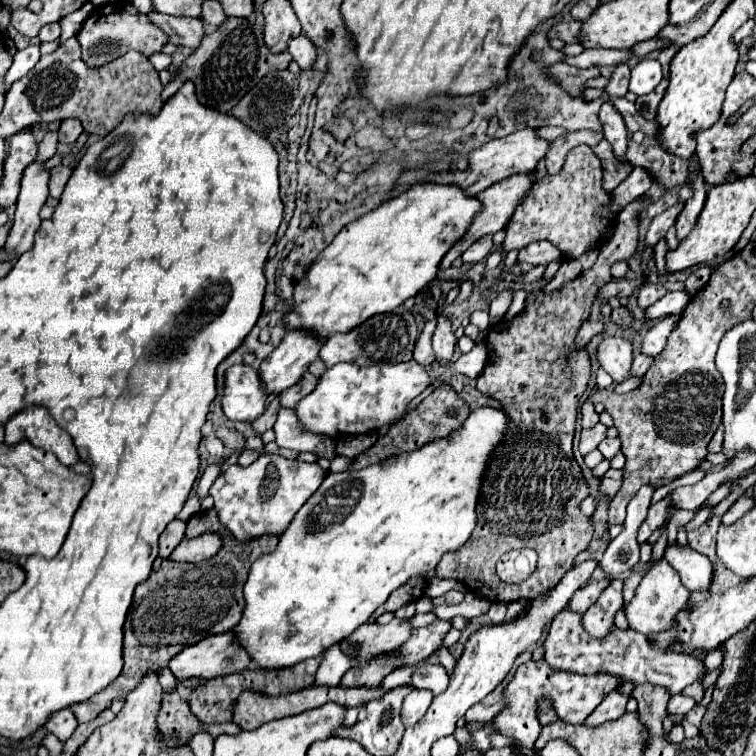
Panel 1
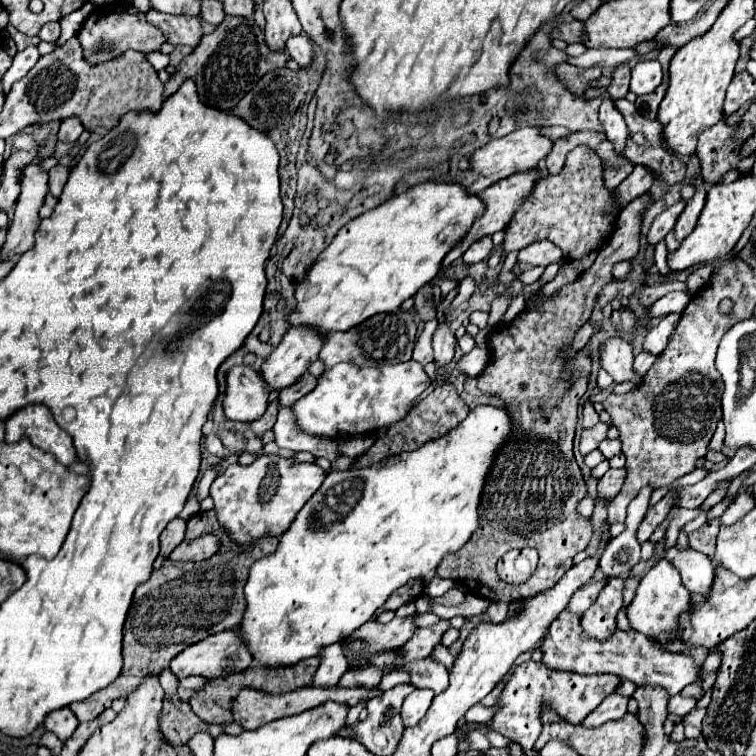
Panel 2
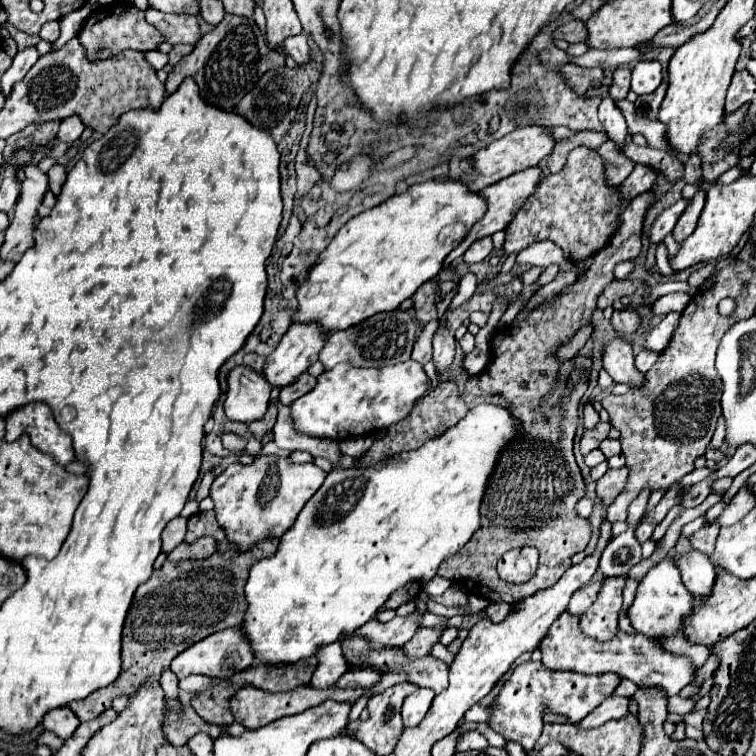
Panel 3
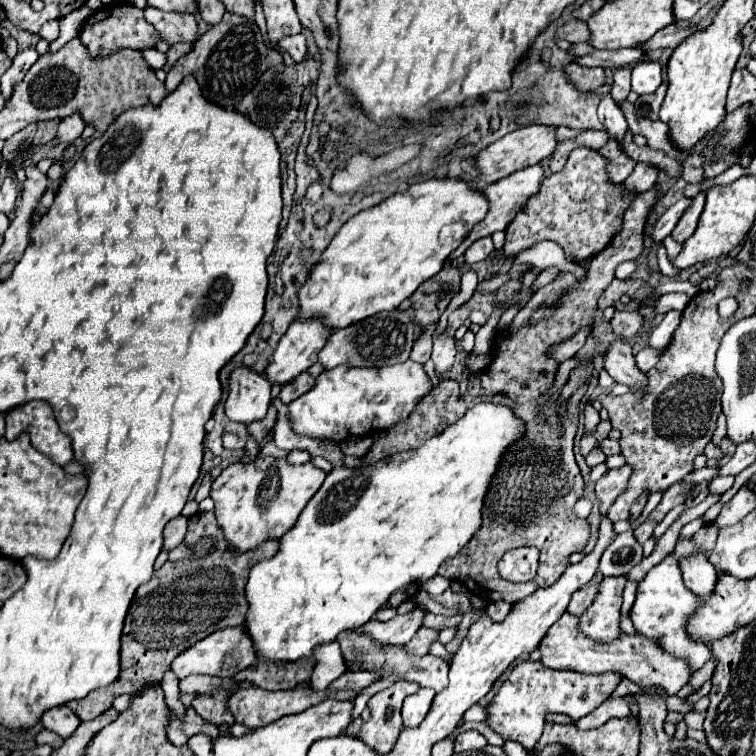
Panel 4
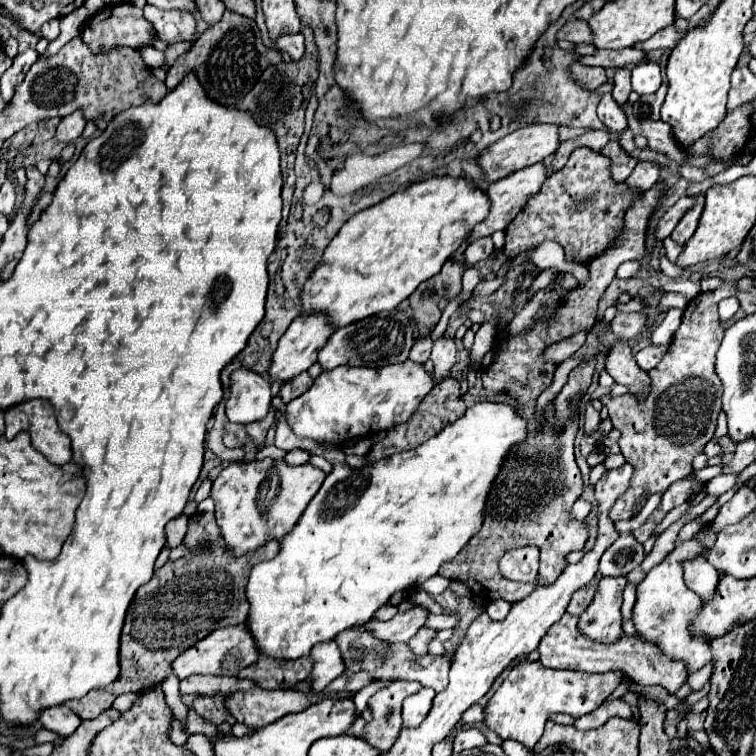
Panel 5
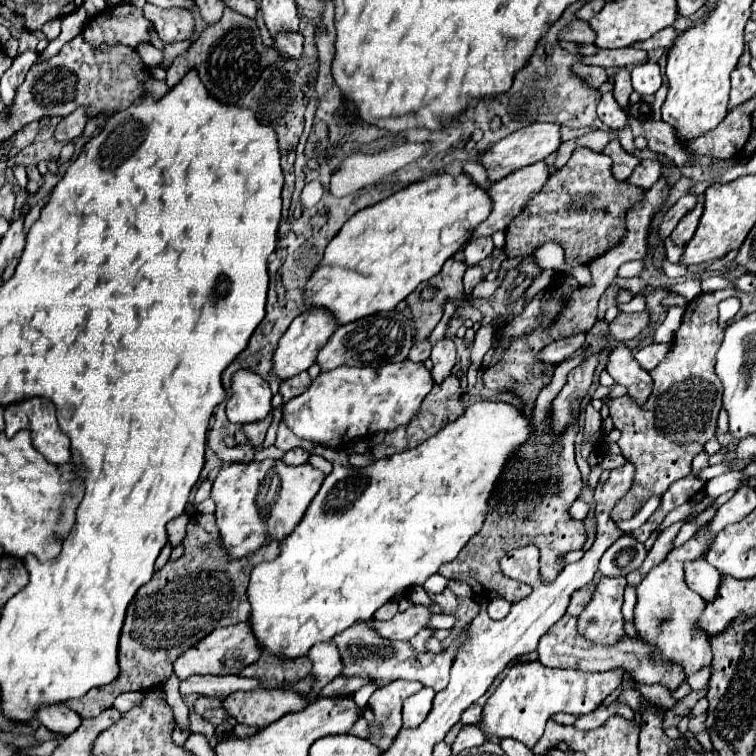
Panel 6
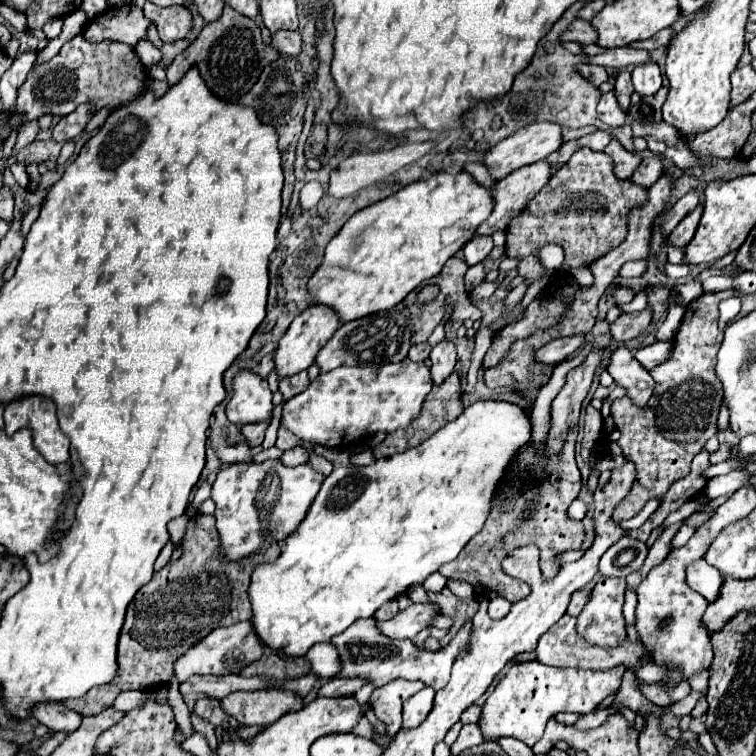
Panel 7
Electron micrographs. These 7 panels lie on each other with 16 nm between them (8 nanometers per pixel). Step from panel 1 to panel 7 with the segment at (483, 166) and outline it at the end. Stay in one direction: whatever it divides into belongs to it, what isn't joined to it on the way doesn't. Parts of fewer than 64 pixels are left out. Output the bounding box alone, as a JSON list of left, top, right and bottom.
[484,122,564,180]

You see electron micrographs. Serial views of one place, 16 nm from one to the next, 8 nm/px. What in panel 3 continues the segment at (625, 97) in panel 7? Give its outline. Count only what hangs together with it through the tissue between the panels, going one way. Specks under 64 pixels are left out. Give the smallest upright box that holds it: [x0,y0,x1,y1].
[610,66,630,100]

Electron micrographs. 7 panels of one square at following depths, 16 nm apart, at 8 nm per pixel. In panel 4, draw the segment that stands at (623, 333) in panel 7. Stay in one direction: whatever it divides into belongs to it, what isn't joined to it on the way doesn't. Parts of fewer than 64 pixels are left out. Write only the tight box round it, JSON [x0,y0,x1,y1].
[612,312,644,340]

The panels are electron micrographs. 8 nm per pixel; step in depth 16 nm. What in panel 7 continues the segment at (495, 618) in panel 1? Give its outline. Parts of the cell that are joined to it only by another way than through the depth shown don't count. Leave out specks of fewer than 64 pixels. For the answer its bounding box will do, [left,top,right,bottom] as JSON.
[488,596,511,620]

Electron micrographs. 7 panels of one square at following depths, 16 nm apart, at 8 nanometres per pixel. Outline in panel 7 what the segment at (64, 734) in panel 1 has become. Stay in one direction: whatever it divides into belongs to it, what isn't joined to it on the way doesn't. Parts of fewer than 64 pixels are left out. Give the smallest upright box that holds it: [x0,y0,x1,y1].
[32,702,82,732]

